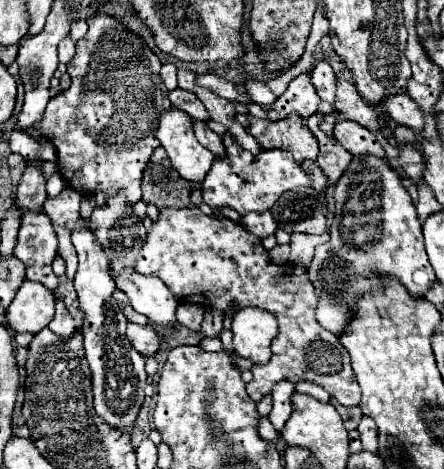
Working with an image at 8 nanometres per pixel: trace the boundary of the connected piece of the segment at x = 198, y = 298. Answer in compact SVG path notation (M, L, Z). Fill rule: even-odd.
M193 204L187 206L185 210L159 210L159 220L153 222L151 230L147 230L147 242L137 256L135 268L139 274L161 278L179 302L193 302L203 308L217 308L223 314L237 312L241 308L251 306L251 308L267 310L275 316L279 324L279 332L271 344L273 356L267 362L267 366L257 366L255 370L251 368L253 380L247 384L247 392L255 402L271 394L273 386L281 380L289 380L293 384L301 380L309 380L325 388L343 406L359 404L361 390L357 386L357 380L353 378L353 368L351 368L347 350L341 346L335 334L321 328L315 320L317 296L313 292L313 284L309 282L307 270L295 264L273 264L269 260L269 252L261 244L261 238L245 230L241 224L233 222L231 218L207 216Z

